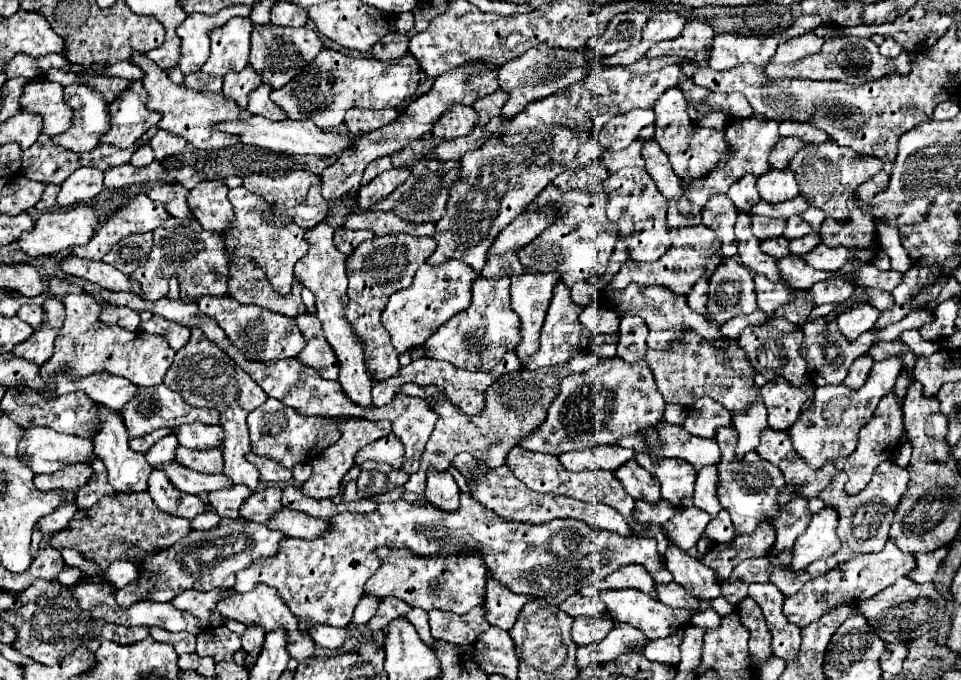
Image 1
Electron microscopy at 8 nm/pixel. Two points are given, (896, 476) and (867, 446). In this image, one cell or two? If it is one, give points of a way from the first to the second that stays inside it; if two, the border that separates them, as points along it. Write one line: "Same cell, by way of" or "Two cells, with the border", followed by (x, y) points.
Two cells, with the border (843, 471), (849, 476), (845, 492), (855, 495), (869, 485), (874, 471), (877, 469), (877, 466), (881, 465), (881, 462), (893, 460)

